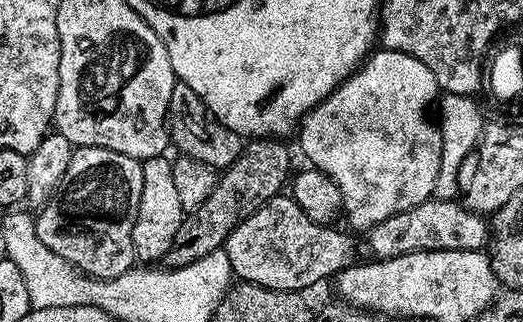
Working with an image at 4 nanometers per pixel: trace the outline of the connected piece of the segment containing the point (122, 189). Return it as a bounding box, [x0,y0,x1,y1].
[35,146,143,280]

